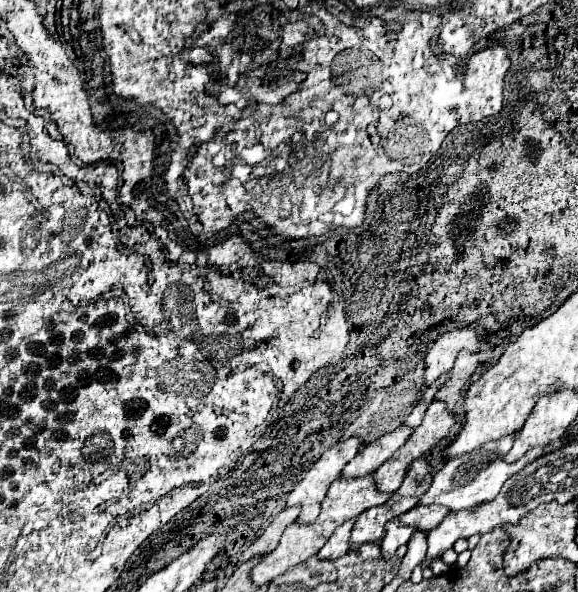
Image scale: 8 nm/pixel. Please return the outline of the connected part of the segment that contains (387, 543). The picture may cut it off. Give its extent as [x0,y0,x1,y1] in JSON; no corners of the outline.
[380,520,414,560]

